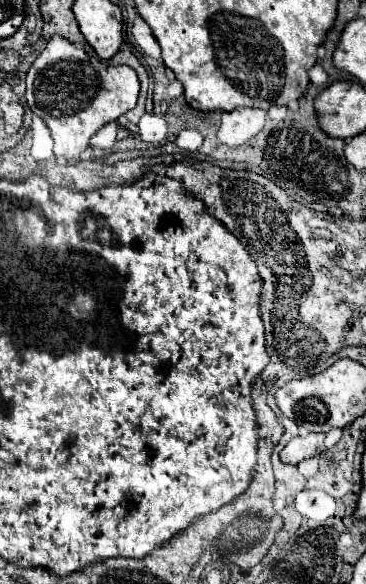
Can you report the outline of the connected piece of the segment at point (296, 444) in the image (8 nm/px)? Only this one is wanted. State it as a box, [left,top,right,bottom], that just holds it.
[281,433,325,465]

